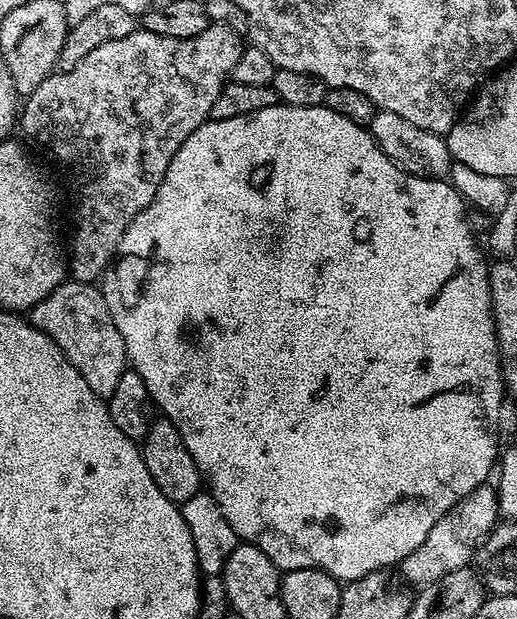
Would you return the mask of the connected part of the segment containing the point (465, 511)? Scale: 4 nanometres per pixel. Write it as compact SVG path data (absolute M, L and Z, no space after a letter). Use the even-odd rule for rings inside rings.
M490 486L472 490L472 494L456 502L456 506L452 506L452 510L448 510L448 514L444 514L440 522L432 526L432 530L428 530L428 538L424 538L424 542L420 542L416 550L412 550L412 554L402 560L400 571L407 580L405 583L418 584L417 586L434 584L444 578L444 574L452 574L452 570L467 567L475 559L478 545L490 535L499 520L497 491Z

